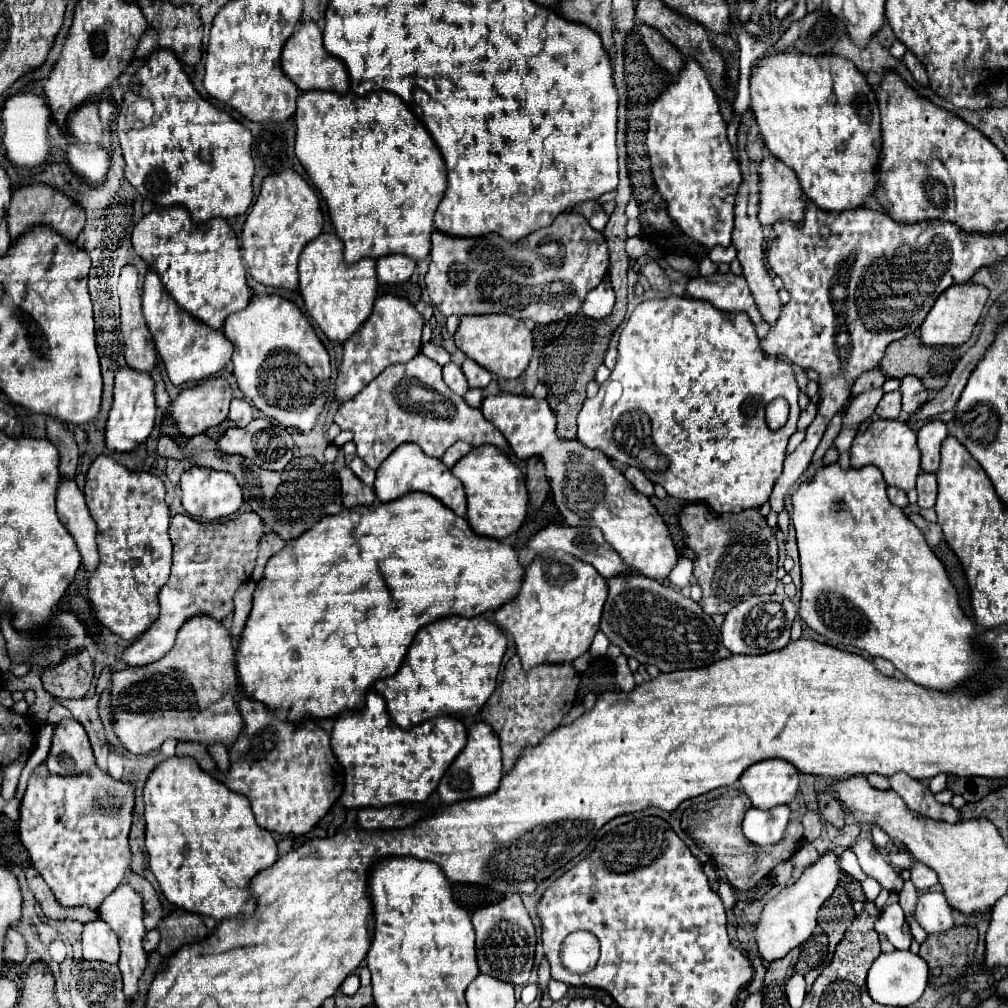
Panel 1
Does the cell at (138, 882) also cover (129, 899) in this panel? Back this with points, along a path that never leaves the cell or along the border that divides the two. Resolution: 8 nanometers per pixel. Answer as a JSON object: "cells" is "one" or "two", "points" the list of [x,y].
{"cells":"two","points":[[126,881],[142,896],[143,922],[145,923],[147,930]]}

